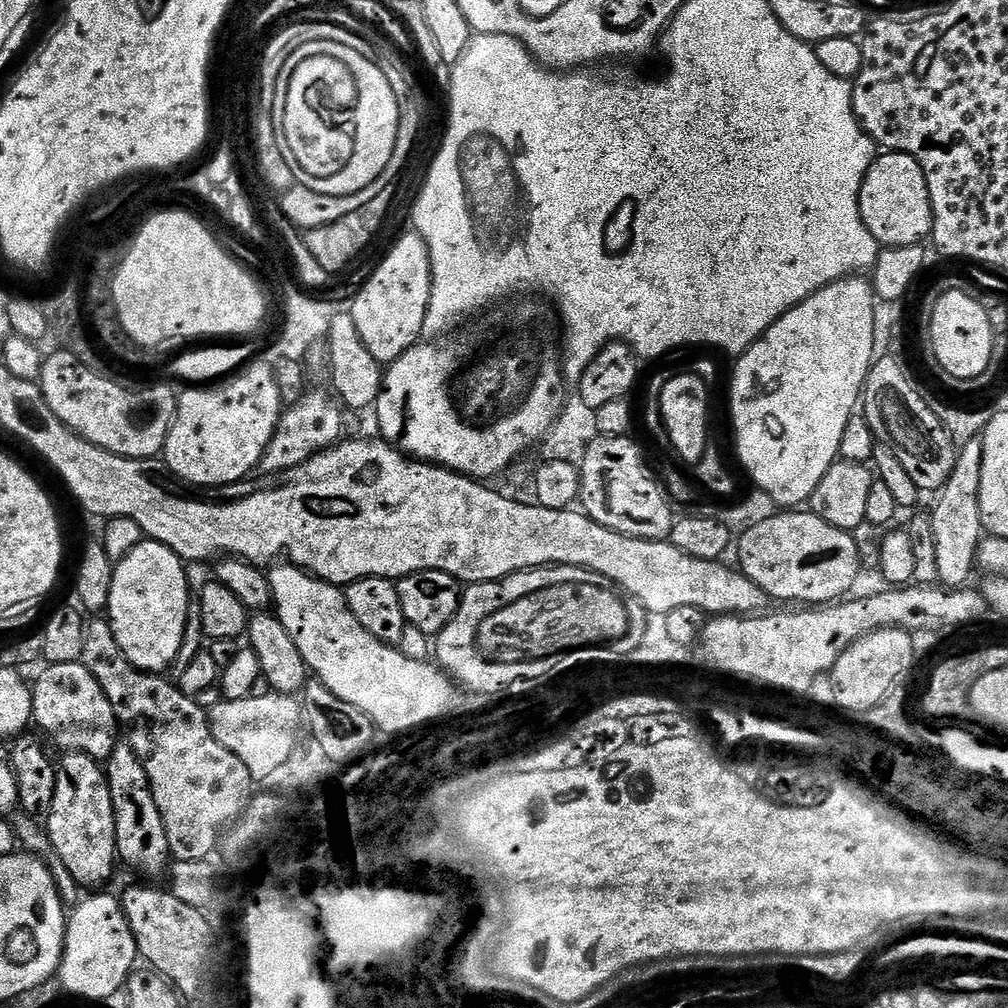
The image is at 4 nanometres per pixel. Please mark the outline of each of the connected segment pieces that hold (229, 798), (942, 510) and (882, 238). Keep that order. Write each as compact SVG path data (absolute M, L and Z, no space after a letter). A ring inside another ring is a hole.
M92 618L84 625L84 641L82 642L82 654L80 655L79 663L86 666L86 670L90 670L90 674L94 674L94 678L98 682L98 686L102 686L102 690L106 694L106 698L110 702L110 706L114 710L117 721L121 725L128 724L128 737L126 737L126 743L129 748L132 749L138 759L144 763L144 769L148 775L148 781L152 787L152 793L154 794L154 802L158 806L158 810L162 814L162 822L164 823L164 829L166 830L166 838L168 839L168 851L177 861L183 862L186 860L208 860L209 857L217 851L218 841L221 838L222 830L227 829L229 825L240 815L245 809L245 805L248 804L250 797L253 795L254 781L250 770L246 770L246 766L242 762L242 758L238 758L234 754L230 754L230 750L226 750L226 746L222 746L212 736L212 725L208 722L208 712L205 709L200 708L196 704L195 699L186 694L182 694L182 690L175 683L172 684L168 680L163 680L165 677L160 674L149 674L142 672L138 668L133 668L132 663L129 662L122 650L118 646L118 642L114 638L114 630L112 625L108 623L104 618Z
M979 437L961 445L957 451L954 470L940 490L937 497L939 500L933 512L930 512L929 520L934 531L934 544L937 551L939 583L949 590L965 587L969 583L968 578L972 568L974 572L976 566L976 551L984 532L978 506L983 449L983 441Z
M885 151L880 155L873 159L862 182L862 222L884 248L924 244L932 235L932 207L930 190L926 186L926 174L922 174L922 166L918 166L918 162L910 158L910 154Z

